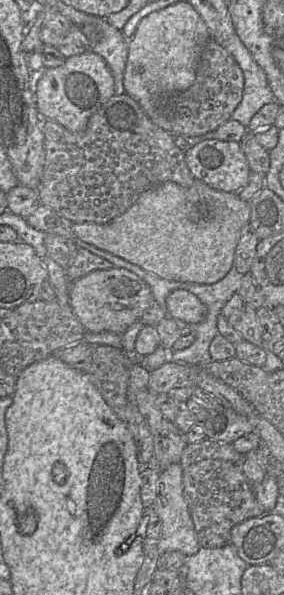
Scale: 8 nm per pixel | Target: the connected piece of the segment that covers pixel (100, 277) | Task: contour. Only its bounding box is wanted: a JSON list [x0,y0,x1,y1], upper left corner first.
[69,268,154,335]

